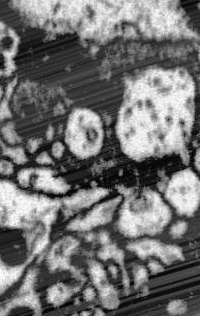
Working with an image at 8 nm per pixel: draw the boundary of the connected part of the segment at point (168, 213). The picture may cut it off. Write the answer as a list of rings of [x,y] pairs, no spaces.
[[[152,185],[122,191],[122,203],[116,209],[114,221],[108,229],[120,239],[160,237],[174,221],[170,205]]]

